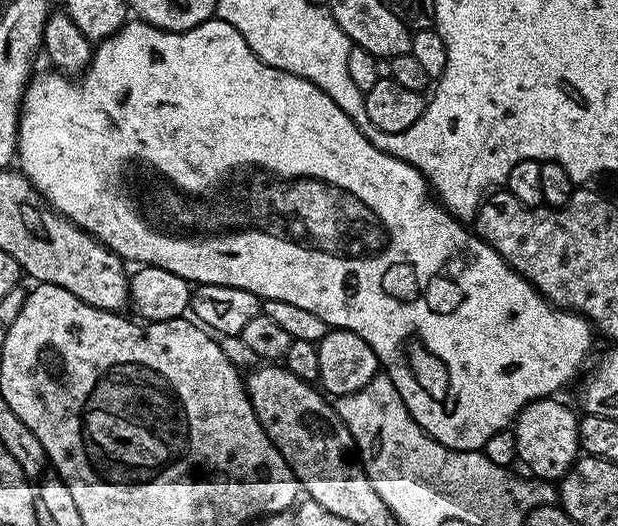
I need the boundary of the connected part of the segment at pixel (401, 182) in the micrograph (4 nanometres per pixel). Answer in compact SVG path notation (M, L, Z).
M130 19L111 37L106 38L105 41L97 42L89 65L86 66L84 72L77 79L71 79L65 73L49 72L42 74L39 72L37 75L31 76L30 82L22 94L22 108L18 115L18 145L16 148L17 164L22 164L19 165L20 172L34 184L34 190L44 198L46 204L53 207L60 215L64 215L72 223L76 223L76 227L91 233L99 243L106 245L116 256L127 263L139 261L137 264L142 267L155 265L164 271L172 271L172 275L180 275L184 280L194 285L240 287L244 291L252 291L257 297L267 301L284 299L284 303L292 303L295 307L301 307L304 311L312 311L312 315L320 315L320 319L324 319L324 323L330 329L347 329L356 335L360 335L360 339L364 339L364 343L368 343L368 347L372 347L372 351L377 355L379 366L384 370L385 376L390 377L396 391L400 391L400 399L404 399L412 419L416 419L418 426L429 437L440 442L444 448L459 449L469 453L485 450L488 439L492 439L492 435L496 435L496 431L511 428L514 420L518 418L518 412L529 401L535 401L541 397L555 396L559 392L557 389L564 388L581 371L582 364L585 363L586 356L589 355L590 348L594 345L594 337L596 338L595 330L585 317L580 316L579 313L571 313L565 309L557 308L551 305L546 298L541 297L515 269L511 269L509 263L489 243L482 241L477 233L467 228L463 222L452 216L442 204L435 200L431 190L428 188L426 176L419 169L412 167L407 161L401 161L399 157L394 157L390 153L377 149L374 142L369 141L360 132L356 127L356 123L352 123L352 119L348 119L348 115L344 115L344 111L340 111L340 107L336 107L336 103L332 103L332 99L328 99L328 95L324 91L320 91L320 87L308 83L308 79L297 77L288 71L280 71L276 67L261 61L250 50L248 43L244 43L244 35L240 35L240 31L236 31L236 27L232 27L232 23L211 19L192 27L188 31L173 33L172 31L157 29L154 25L149 25L148 22L141 19Z

